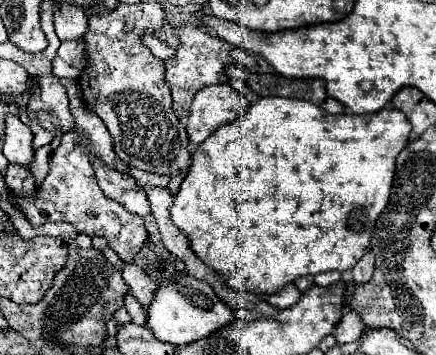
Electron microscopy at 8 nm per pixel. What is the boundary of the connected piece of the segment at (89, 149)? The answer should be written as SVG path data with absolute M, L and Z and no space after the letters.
M86 106L72 110L74 130L64 134L62 144L58 150L50 154L50 172L44 178L42 186L34 194L34 198L18 196L26 218L34 224L48 224L48 222L70 222L78 232L88 236L104 236L108 246L126 262L134 262L142 246L148 242L148 232L144 228L144 220L136 214L130 214L120 202L108 198L102 188L98 186L94 174L94 160L114 168L114 170L130 170L124 160L114 154L114 140L102 120L90 112Z

